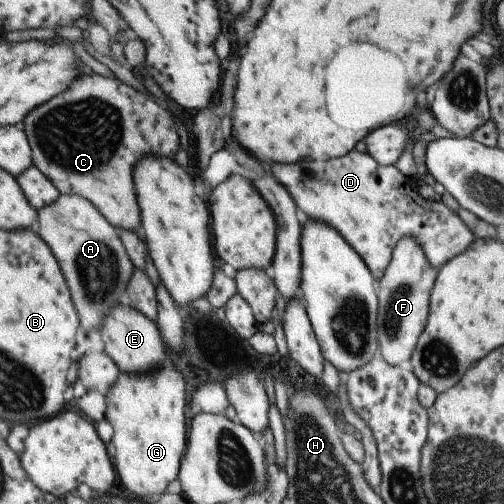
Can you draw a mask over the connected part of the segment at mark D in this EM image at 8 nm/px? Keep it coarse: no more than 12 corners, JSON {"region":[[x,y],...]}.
{"region":[[367,153],[271,164],[376,280],[413,237],[436,269],[477,238]]}

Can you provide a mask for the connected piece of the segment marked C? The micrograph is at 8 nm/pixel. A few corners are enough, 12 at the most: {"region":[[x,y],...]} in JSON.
{"region":[[83,75],[22,127],[62,195],[139,230],[133,168],[175,156],[171,111]]}

